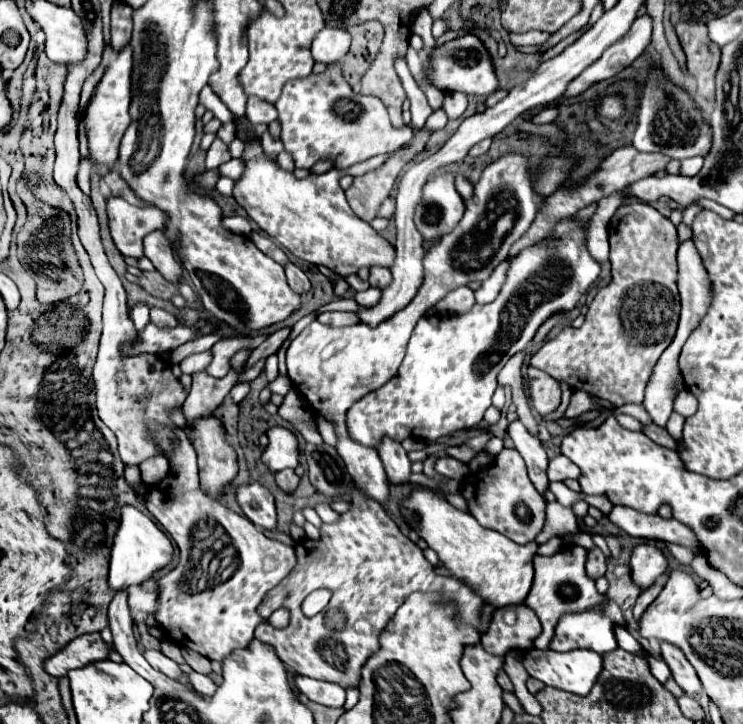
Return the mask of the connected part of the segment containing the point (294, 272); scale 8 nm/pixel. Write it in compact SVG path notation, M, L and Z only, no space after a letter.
M288 262L286 264L286 278L288 278L288 284L292 286L292 290L296 292L296 294L306 294L306 292L310 292L310 280L306 278L306 274L298 268L298 266L294 266L292 262Z

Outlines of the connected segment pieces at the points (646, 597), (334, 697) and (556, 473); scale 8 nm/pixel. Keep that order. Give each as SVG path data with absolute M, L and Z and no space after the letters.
M658 580L654 586L650 586L648 590L644 590L638 600L636 600L636 606L634 606L634 618L640 620L640 616L646 612L646 608L650 606L650 602L654 602L654 598L660 594L660 590L664 588L664 582Z
M296 674L292 680L294 680L294 686L298 688L298 692L308 696L308 700L312 700L316 704L322 704L322 706L330 706L330 708L344 706L346 690L342 686L332 684L332 682L306 678L302 674Z
M559 454L550 460L550 466L546 470L550 480L566 480L566 478L578 478L580 468L573 462L570 462L566 456Z

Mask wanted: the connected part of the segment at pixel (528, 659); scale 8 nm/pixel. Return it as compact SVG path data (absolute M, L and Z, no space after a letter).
M530 648L522 654L522 662L528 674L546 686L554 686L572 694L588 694L602 672L602 656L594 654L592 650L570 650L570 652L554 652L554 650L538 650Z

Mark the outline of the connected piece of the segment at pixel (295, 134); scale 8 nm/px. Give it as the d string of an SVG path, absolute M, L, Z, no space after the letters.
M332 64L326 68L324 74L310 74L300 80L292 80L284 86L282 96L274 104L278 110L278 118L282 122L282 144L284 150L294 158L296 168L308 168L314 166L318 160L332 160L336 170L346 170L356 162L368 160L376 154L386 154L394 152L406 142L412 140L412 130L410 126L404 128L394 128L388 120L388 110L382 104L380 98L374 96L362 96L354 94L354 90L348 86L348 82L342 78L342 72L338 64Z

